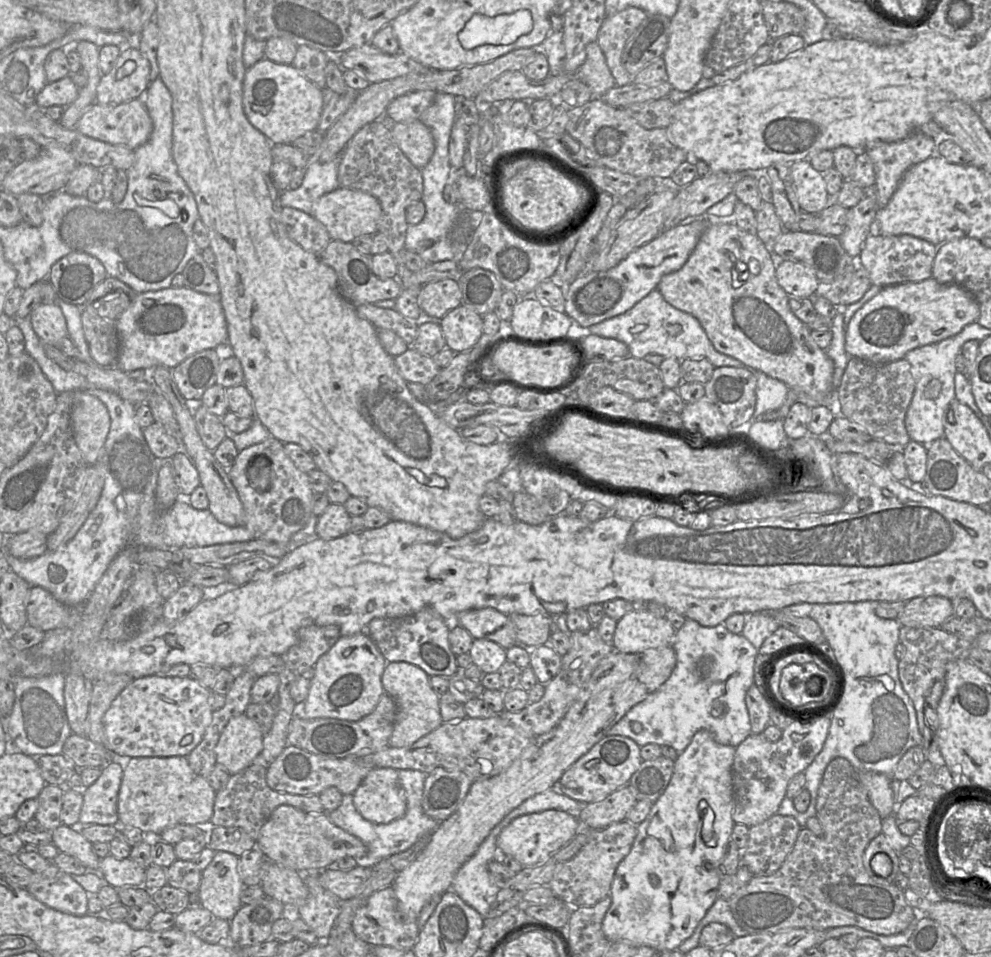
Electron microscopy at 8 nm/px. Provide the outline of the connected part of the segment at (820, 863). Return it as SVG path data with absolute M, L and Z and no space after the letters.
M836 757L827 765L817 793L816 817L823 828L823 836L818 837L806 827L801 828L791 852L787 855L786 859L777 871L769 876L753 876L746 885L740 888L731 898L727 900L737 924L747 934L777 932L779 930L793 928L829 930L840 926L856 926L879 935L894 935L904 931L913 920L918 920L919 913L907 903L904 897L904 891L900 890L894 884L877 883L869 876L863 865L863 854L865 848L873 838L882 833L882 819L868 798L867 792L859 779L859 772L847 759Z

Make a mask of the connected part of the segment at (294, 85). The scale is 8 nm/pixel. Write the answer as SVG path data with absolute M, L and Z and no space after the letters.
M263 58L246 70L243 82L243 110L250 124L271 144L292 144L297 138L317 129L323 109L323 92L290 64L278 64Z

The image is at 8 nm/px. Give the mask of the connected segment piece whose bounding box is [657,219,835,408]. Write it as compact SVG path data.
M732 219L725 222L712 222L701 235L695 249L689 256L686 263L679 270L664 275L658 284L657 290L662 294L663 298L671 306L692 315L700 322L709 340L717 351L739 360L750 369L758 370L772 378L784 382L789 387L789 389L797 393L797 402L803 403L810 408L819 405L826 405L831 407L833 405L833 397L835 393L833 385L834 363L827 355L826 351L820 349L815 344L814 340L811 337L811 330L809 329L808 325L799 320L790 309L790 296L780 286L776 277L777 261L778 260L773 255L771 249L767 247L755 233L740 229L732 221Z

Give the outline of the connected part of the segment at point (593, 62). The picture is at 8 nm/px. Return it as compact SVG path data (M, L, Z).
M596 41L586 46L586 59L576 76L588 85L594 97L602 97L616 85L605 56Z

